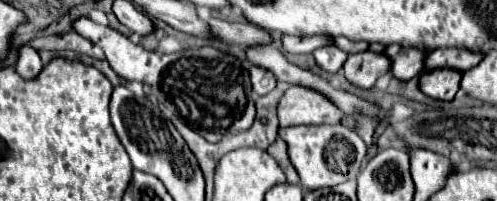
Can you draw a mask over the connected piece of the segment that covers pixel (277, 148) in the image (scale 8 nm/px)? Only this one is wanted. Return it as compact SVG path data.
M278 138L278 140L268 148L268 154L278 162L278 166L282 168L282 172L286 174L286 178L288 178L290 184L300 184L300 178L298 178L292 162L290 162L290 158L288 158L288 150L286 150L286 146L284 146L284 140Z

